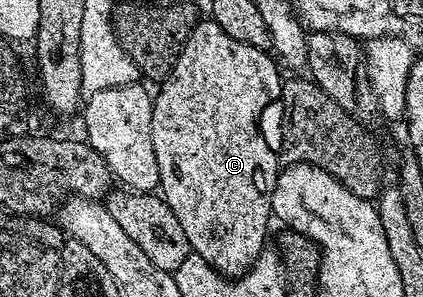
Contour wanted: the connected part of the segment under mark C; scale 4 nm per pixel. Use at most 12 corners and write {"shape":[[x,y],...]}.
{"shape":[[210,18],[152,102],[159,195],[239,278],[266,247],[277,61]]}

